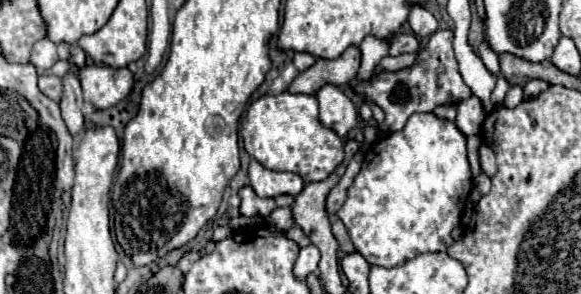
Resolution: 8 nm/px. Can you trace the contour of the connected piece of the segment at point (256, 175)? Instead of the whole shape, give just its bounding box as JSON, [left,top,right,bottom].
[250,160,304,198]

